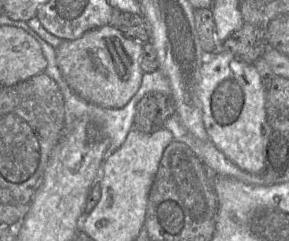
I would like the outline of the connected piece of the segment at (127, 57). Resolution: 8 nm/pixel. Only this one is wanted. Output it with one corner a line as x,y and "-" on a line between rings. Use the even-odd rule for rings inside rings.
111,25
91,29
81,37
64,40
55,48
57,66
68,86
83,100
102,108
124,107
140,88
142,43
127,38

